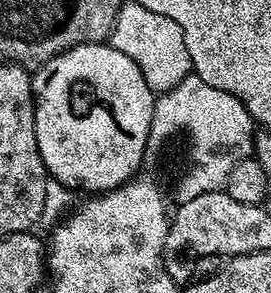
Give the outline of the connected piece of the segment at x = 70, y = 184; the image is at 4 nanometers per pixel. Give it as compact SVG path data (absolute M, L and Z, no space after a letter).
M85 42L82 46L73 46L37 67L32 85L36 144L46 165L46 173L53 181L71 192L105 192L117 190L131 181L138 169L143 169L145 144L156 96L148 88L144 76L140 76L140 68L136 68L136 64L132 64L124 52L106 42Z

